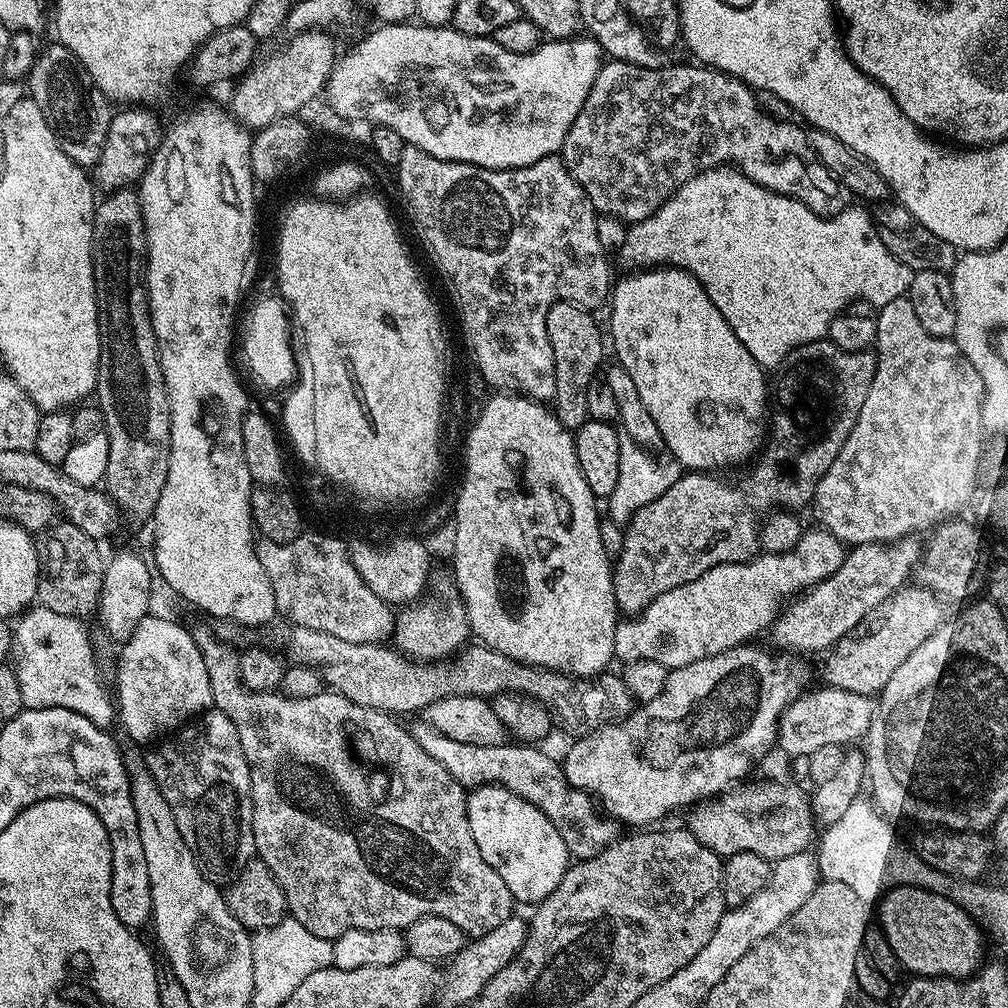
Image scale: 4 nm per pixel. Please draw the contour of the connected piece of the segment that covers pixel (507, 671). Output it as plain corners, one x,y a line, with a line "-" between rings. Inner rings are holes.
292,624
289,632
284,636
284,648
289,661
297,664
307,664
309,668
316,669
331,691
350,698
350,702
358,702
358,706
373,708
379,712
401,714
400,712
416,712
430,707
447,696
482,696
491,698
500,692
513,692
534,698
546,706
552,715
552,723
557,729
572,732
573,737
585,736
608,724
616,724
619,720
627,718
633,710
634,701
630,690
626,690
623,675
612,673
612,670
589,678
586,676
568,676
564,672
555,672
542,666
530,666
518,662
514,658
506,658
492,648
479,642
472,642
455,656
437,662
421,662
410,660
399,651
379,644
359,644
346,642
346,638
334,638
334,634
326,634
322,630
310,630
306,626

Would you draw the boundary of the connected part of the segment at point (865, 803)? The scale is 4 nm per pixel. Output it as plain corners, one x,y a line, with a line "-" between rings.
857,798
850,802
850,810
846,810
838,822
823,829
820,852
815,853
821,877
850,886
861,902
869,906
875,905
890,888
925,888
928,884
936,884
936,888
952,888
955,877
936,871
913,849
912,853
906,845
899,844
891,826
871,799

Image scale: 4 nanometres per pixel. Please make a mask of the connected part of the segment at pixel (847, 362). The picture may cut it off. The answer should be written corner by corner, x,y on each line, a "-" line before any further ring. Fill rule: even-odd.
827,338
792,349
788,357
774,369
776,381
770,384
770,408
776,413
767,417
770,435
754,463
745,467
741,471
745,472
733,480
723,480
720,474
685,471
681,480
673,479
666,494
654,498
654,502
642,506
642,510
632,515
623,529
622,550
614,559
612,569
617,609
624,614
641,612
650,606
650,602
654,602
654,598
666,594
666,590
694,582
694,578
702,578
702,574
714,566
745,564
762,548
760,512
797,510
807,504
809,507
816,495
818,482
826,470
830,470
846,438
850,438
854,422
858,422
858,410
862,410
862,402
866,402
866,390
870,390
870,382
874,382
875,369
875,351
842,350

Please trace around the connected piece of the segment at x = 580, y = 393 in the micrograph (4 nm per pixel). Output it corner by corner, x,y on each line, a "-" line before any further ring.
559,300
546,314
546,334
550,338
550,346
554,350
556,363
556,398
554,411
558,422
569,430
580,428
587,422
586,394
590,391
590,382
598,378
596,372
605,363
606,336
600,333
591,311
566,300

